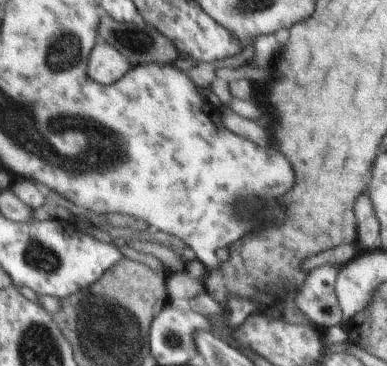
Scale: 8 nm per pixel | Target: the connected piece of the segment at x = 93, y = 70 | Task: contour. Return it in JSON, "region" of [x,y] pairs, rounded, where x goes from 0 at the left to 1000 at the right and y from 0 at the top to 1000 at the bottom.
{"region":[[[264,109],[258,120],[248,120],[245,137],[235,139],[225,199],[243,224],[284,232],[318,221],[339,186],[339,172],[320,150]]]}

